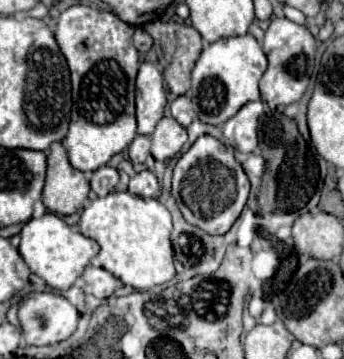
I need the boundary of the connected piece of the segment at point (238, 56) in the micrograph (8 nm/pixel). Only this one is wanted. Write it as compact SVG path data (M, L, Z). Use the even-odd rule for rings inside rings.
M251 34L219 38L217 42L205 44L191 72L191 100L199 120L217 126L235 116L235 112L239 112L243 104L261 100L257 82L259 76L265 72L265 68L267 68L267 56L261 44Z

